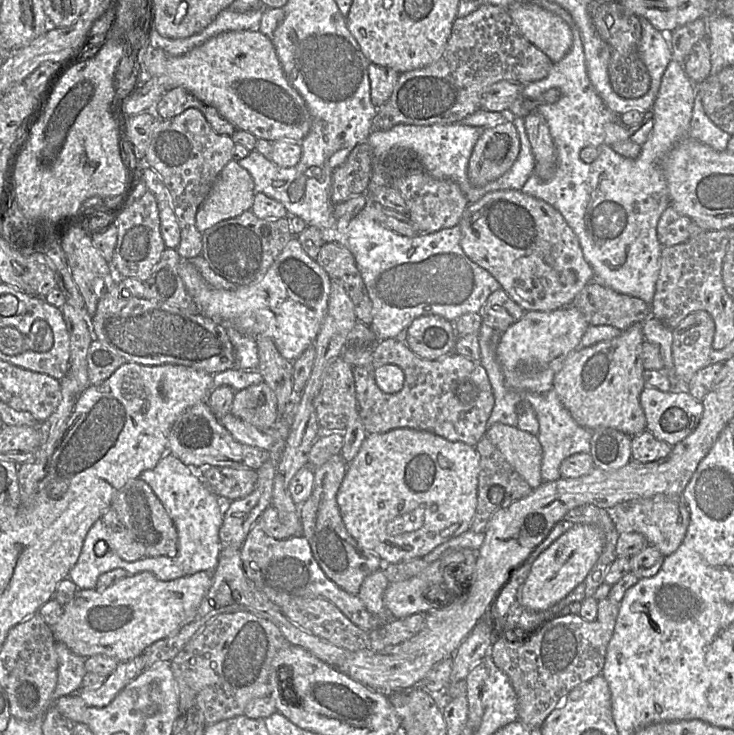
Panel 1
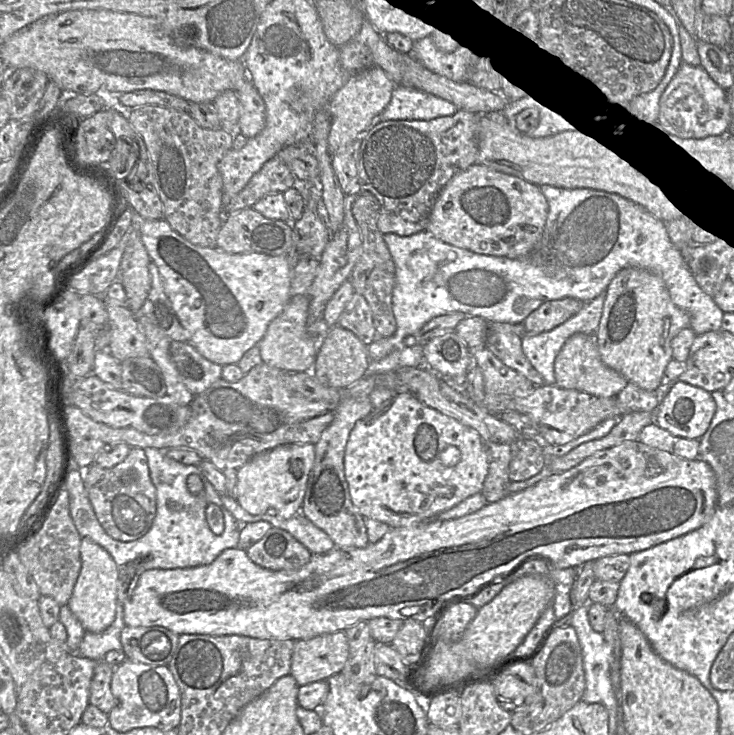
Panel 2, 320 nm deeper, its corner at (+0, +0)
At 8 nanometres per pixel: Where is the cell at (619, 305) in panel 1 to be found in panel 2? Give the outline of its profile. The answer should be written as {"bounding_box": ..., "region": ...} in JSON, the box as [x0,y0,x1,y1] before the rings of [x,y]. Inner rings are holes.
{"bounding_box":[524,298,584,335],"region":[[[563,298],[543,303],[524,320],[526,334],[537,335],[554,329],[577,314],[584,304],[574,298]]]}

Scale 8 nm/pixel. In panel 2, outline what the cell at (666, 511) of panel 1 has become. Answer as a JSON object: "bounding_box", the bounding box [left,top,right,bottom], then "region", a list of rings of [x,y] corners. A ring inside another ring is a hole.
{"bounding_box":[123,439,717,641],"region":[[[638,439],[625,441],[615,447],[600,451],[585,459],[578,466],[564,472],[553,473],[532,487],[521,492],[509,494],[495,503],[486,503],[480,510],[461,518],[439,521],[437,518],[402,528],[390,528],[376,543],[365,548],[334,547],[331,551],[311,555],[307,564],[295,570],[272,571],[253,563],[246,550],[236,547],[222,551],[218,557],[207,565],[190,568],[150,569],[140,572],[138,583],[128,601],[123,604],[124,622],[128,627],[161,626],[178,635],[204,634],[211,636],[240,635],[258,639],[290,639],[293,641],[310,639],[315,636],[344,632],[359,622],[368,622],[373,618],[386,617],[401,621],[414,620],[424,624],[447,598],[469,593],[492,578],[510,573],[523,561],[535,559],[543,564],[550,563],[554,568],[578,569],[586,563],[617,554],[632,554],[671,539],[683,536],[706,524],[714,515],[717,504],[716,478],[711,466],[701,460],[687,460],[647,446]]]}

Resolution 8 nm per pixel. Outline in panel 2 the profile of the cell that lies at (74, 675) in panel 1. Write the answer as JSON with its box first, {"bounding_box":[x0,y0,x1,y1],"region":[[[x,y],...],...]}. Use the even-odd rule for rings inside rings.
{"bounding_box":[77,601,125,662],"region":[[[118,601],[114,622],[101,633],[85,632],[77,654],[97,662],[104,660],[109,651],[122,651],[120,636],[125,627],[123,604]]]}

